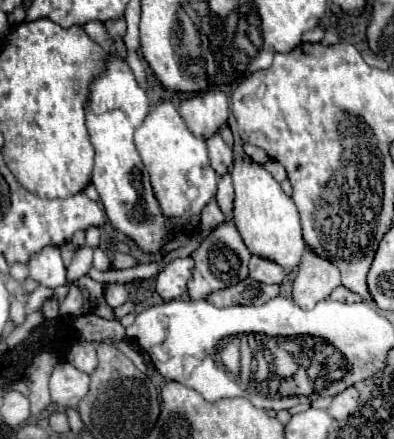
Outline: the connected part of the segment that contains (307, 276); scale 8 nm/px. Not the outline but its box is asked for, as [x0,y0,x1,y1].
[292,248,340,308]

